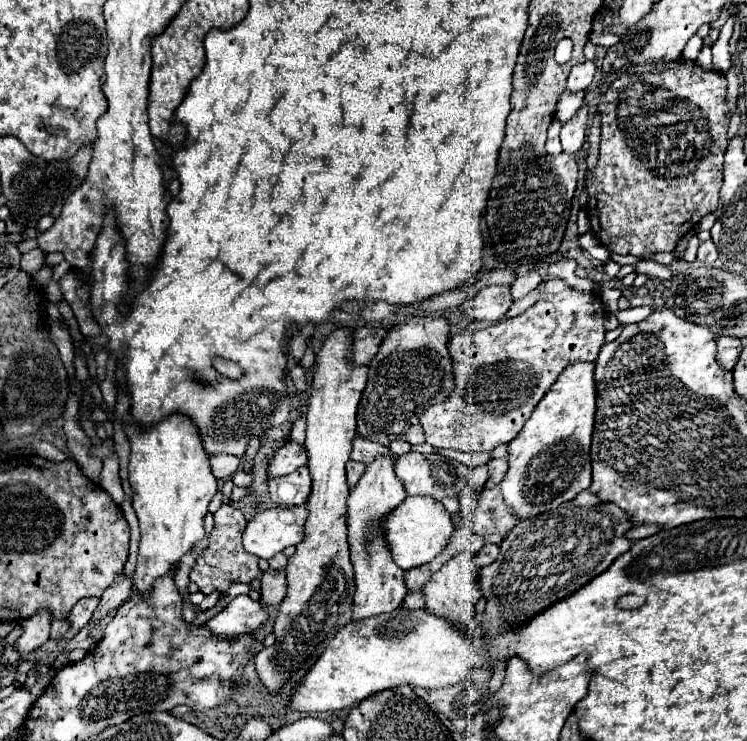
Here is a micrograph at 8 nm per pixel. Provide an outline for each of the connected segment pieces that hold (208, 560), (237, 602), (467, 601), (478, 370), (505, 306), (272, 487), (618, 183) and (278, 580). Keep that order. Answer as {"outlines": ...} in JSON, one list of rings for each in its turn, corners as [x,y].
{"outlines":[[[[223,502],[213,518],[215,518],[215,526],[209,534],[209,544],[199,554],[199,558],[195,560],[191,574],[189,574],[189,580],[195,582],[205,596],[209,596],[213,592],[225,594],[233,582],[249,584],[251,580],[255,580],[259,576],[259,566],[257,566],[259,558],[245,552],[245,548],[241,544],[241,536],[243,536],[245,524],[247,524],[243,512],[235,506],[231,506],[229,502]]],[[[237,596],[223,612],[211,618],[205,628],[213,634],[251,634],[267,622],[269,614],[261,602],[251,600],[249,596]]],[[[459,552],[453,560],[449,560],[441,570],[437,570],[431,580],[425,584],[423,588],[423,596],[425,596],[425,610],[433,612],[435,616],[441,616],[443,620],[449,620],[451,624],[455,624],[457,628],[461,628],[467,636],[477,636],[477,616],[475,616],[475,602],[481,598],[479,592],[479,570],[473,564],[473,554],[471,552]]],[[[543,276],[541,280],[543,292],[539,300],[527,308],[523,314],[499,322],[487,330],[467,334],[461,332],[449,342],[449,356],[453,362],[455,390],[441,404],[431,406],[421,414],[421,426],[425,430],[425,440],[437,448],[453,448],[461,452],[491,452],[495,446],[509,444],[523,428],[527,418],[531,416],[535,404],[545,396],[557,376],[577,360],[593,362],[605,342],[605,310],[601,304],[601,296],[591,292],[579,292],[567,286],[561,278]]],[[[483,286],[473,300],[473,314],[477,320],[495,322],[509,310],[513,298],[509,286]]],[[[301,466],[287,476],[279,476],[277,480],[269,480],[269,494],[271,494],[271,500],[279,506],[305,504],[311,494],[309,468]]],[[[683,62],[683,66],[665,68],[659,72],[625,72],[621,74],[609,88],[607,88],[607,100],[597,104],[597,112],[601,116],[601,156],[597,160],[597,166],[591,170],[591,176],[585,180],[585,188],[589,194],[587,202],[587,216],[591,222],[593,234],[599,238],[599,242],[617,254],[633,254],[639,260],[649,260],[653,254],[659,252],[673,252],[677,242],[693,230],[703,216],[713,212],[717,208],[719,190],[723,184],[721,168],[723,168],[723,154],[729,144],[727,128],[729,128],[729,106],[727,106],[727,80],[721,72],[715,70],[703,70],[697,62]]],[[[265,570],[261,576],[261,602],[277,606],[287,594],[287,578],[281,570]]]]}

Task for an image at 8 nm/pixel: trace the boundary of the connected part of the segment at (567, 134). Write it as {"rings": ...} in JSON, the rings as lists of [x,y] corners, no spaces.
{"rings":[[[583,102],[577,114],[563,124],[563,130],[561,130],[563,152],[575,154],[577,150],[581,150],[585,140],[585,128],[587,128],[587,102]]]}

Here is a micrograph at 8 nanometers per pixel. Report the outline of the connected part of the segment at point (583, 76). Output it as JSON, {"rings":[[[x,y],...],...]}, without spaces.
{"rings":[[[583,62],[577,64],[567,80],[567,90],[579,92],[579,90],[587,90],[587,86],[593,82],[593,74],[595,74],[595,64],[593,62]]]}

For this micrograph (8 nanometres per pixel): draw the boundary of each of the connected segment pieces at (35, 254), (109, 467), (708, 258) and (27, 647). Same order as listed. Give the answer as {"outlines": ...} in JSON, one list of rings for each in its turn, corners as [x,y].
{"outlines":[[[[39,248],[23,254],[23,258],[21,258],[21,270],[25,270],[29,276],[39,272],[43,268],[43,264],[45,264],[45,254]]],[[[111,452],[105,462],[103,462],[103,472],[101,472],[101,488],[121,506],[125,492],[119,482],[119,458],[115,452]]],[[[705,240],[705,242],[701,242],[699,252],[697,252],[697,260],[703,262],[705,266],[711,266],[711,264],[717,260],[717,248],[715,248],[713,240]]],[[[37,612],[37,616],[29,616],[29,620],[21,620],[23,636],[17,640],[17,648],[23,656],[33,652],[35,648],[43,646],[49,640],[49,626],[53,622],[53,616],[49,612]]]]}

